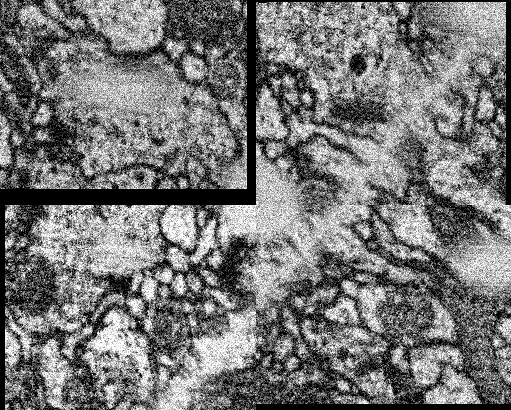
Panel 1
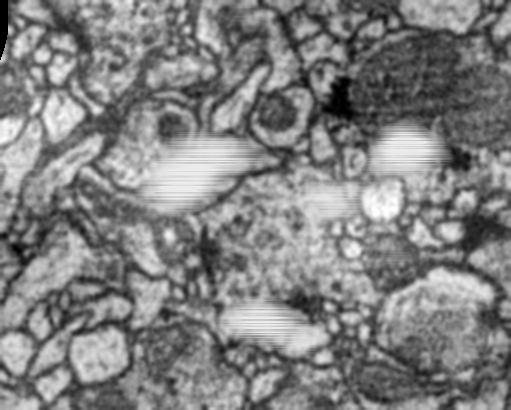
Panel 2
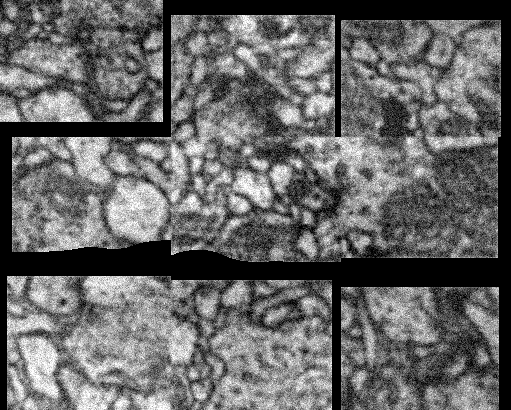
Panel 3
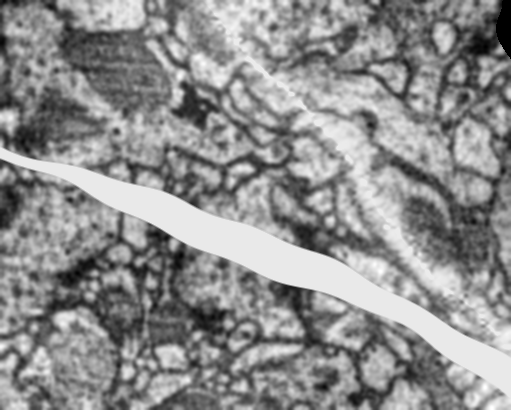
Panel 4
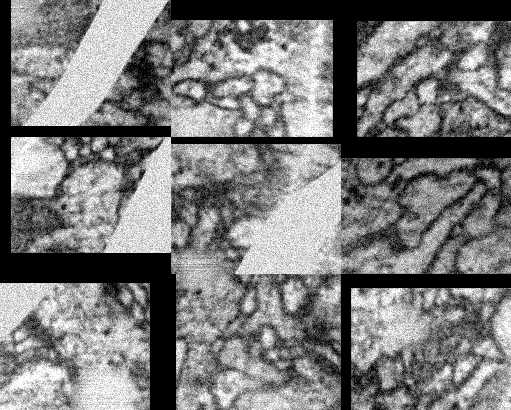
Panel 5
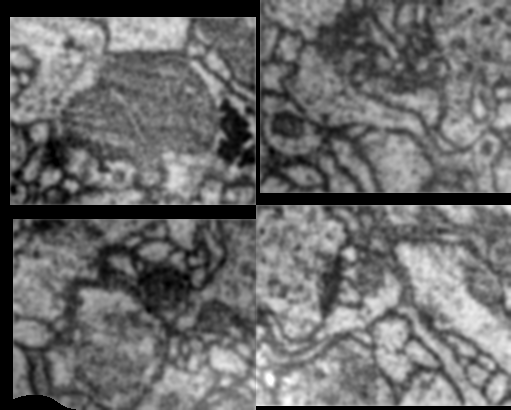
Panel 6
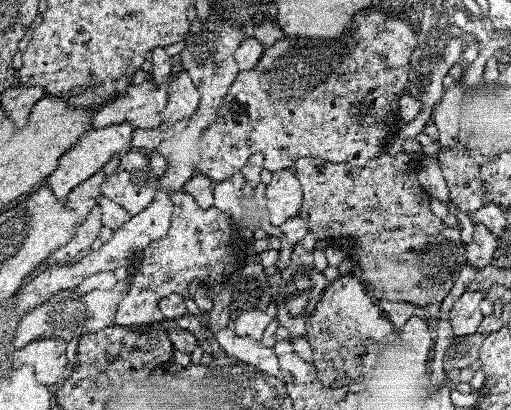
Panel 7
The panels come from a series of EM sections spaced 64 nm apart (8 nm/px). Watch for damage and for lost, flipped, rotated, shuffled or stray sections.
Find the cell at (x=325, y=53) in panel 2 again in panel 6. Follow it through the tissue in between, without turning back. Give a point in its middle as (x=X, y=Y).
(x=273, y=74)

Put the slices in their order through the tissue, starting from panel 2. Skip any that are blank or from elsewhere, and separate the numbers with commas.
2, 3, 6, 5, 4, 7, 1

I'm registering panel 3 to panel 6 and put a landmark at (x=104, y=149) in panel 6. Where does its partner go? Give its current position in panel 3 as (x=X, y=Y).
(x=432, y=250)

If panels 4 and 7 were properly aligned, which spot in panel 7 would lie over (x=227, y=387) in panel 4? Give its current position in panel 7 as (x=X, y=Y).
(x=195, y=359)

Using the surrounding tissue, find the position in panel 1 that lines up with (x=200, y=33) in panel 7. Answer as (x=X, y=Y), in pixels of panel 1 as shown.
(x=241, y=38)

